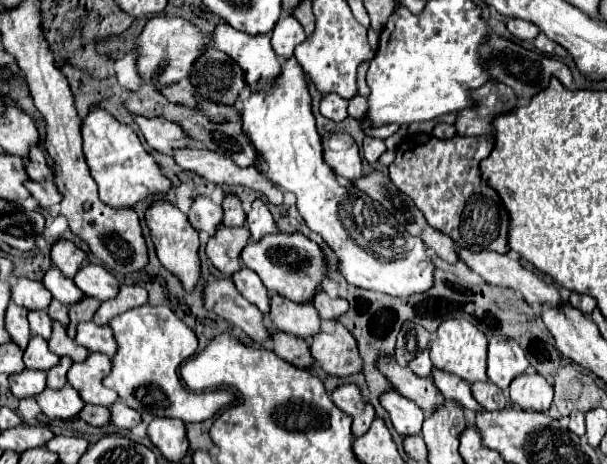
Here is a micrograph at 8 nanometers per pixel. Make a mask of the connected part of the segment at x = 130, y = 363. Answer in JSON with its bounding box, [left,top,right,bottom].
[102,305,236,423]

